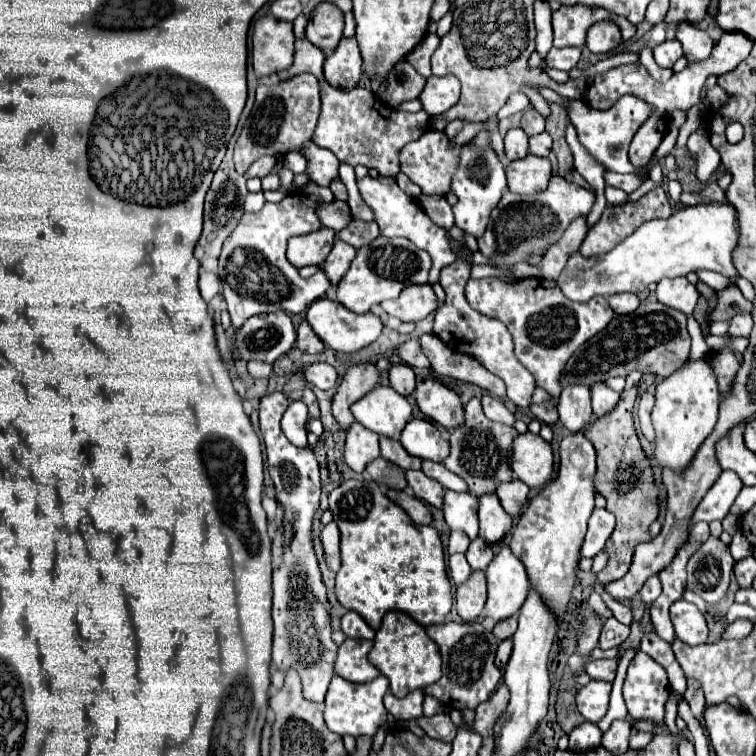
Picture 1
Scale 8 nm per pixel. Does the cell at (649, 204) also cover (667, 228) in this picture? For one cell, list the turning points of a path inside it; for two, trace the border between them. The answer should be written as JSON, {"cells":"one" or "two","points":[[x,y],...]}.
{"cells":"two","points":[[590,258],[608,253],[608,251],[611,251],[618,243],[627,239],[644,223],[654,219],[668,219],[668,217],[672,216],[675,208]]}

